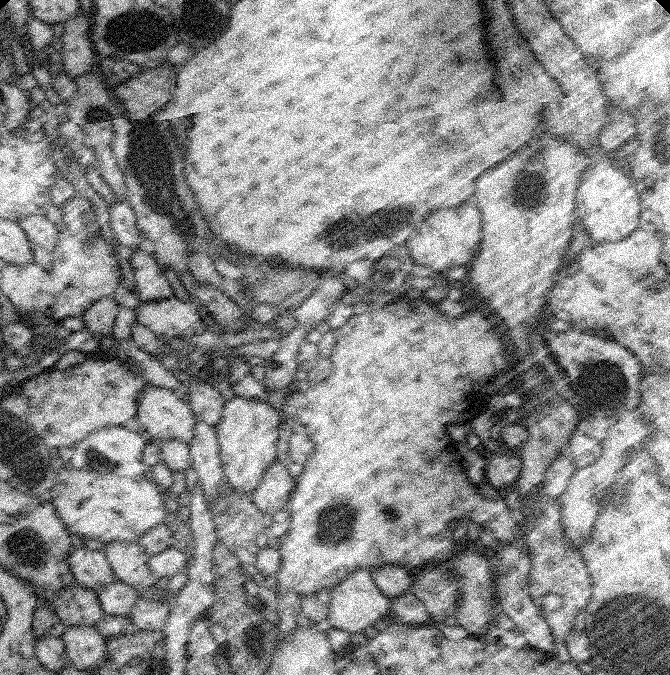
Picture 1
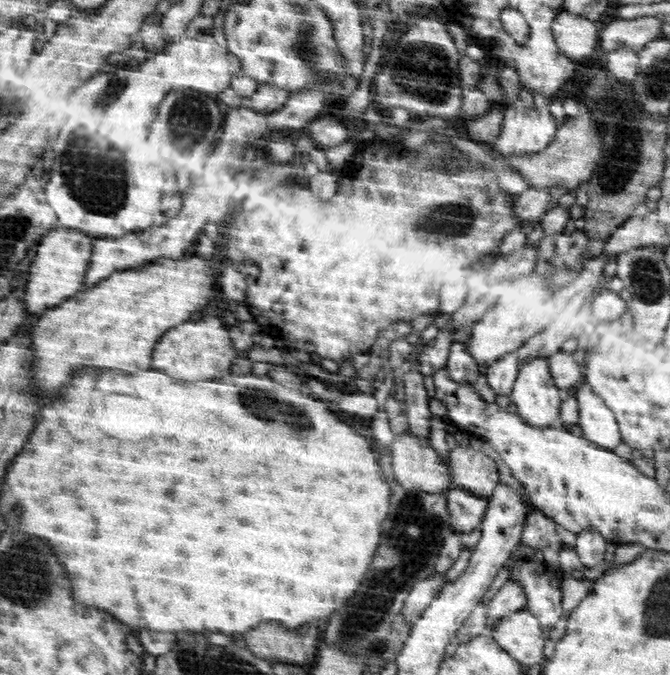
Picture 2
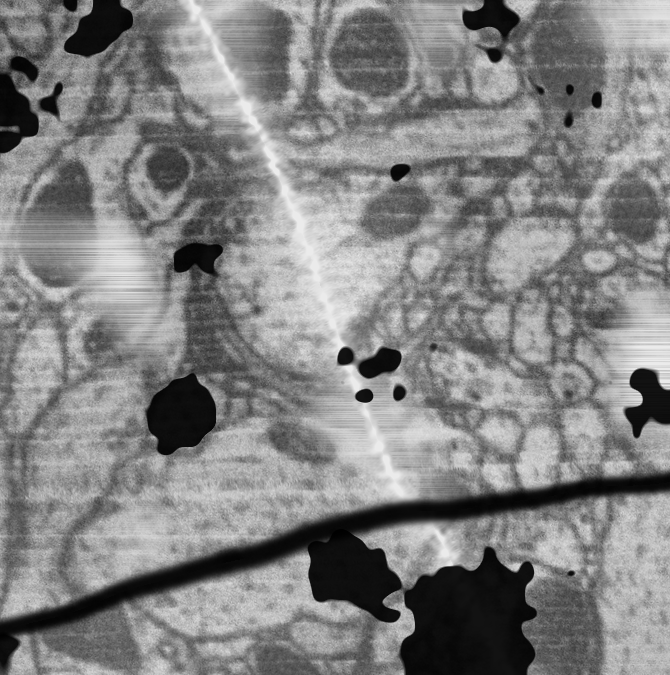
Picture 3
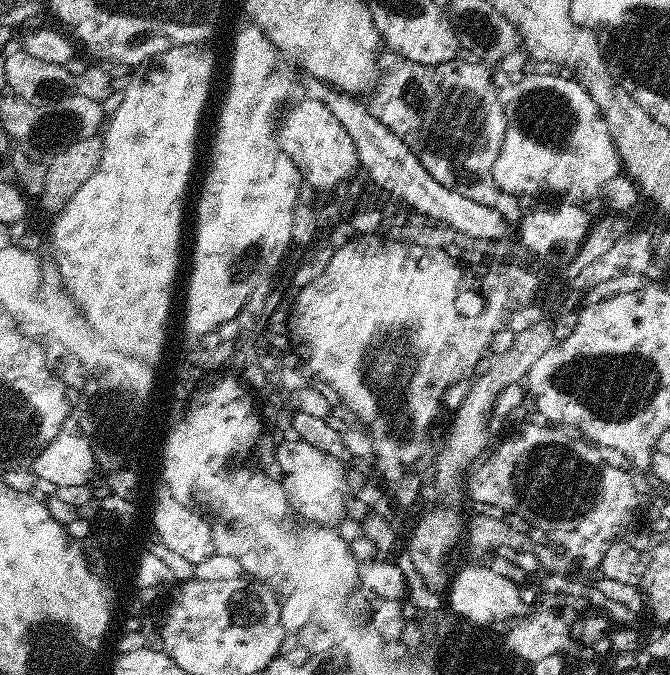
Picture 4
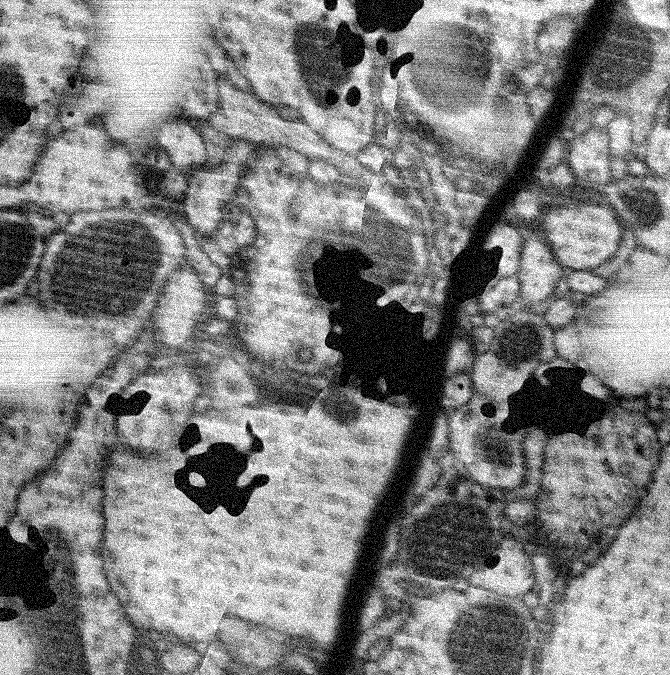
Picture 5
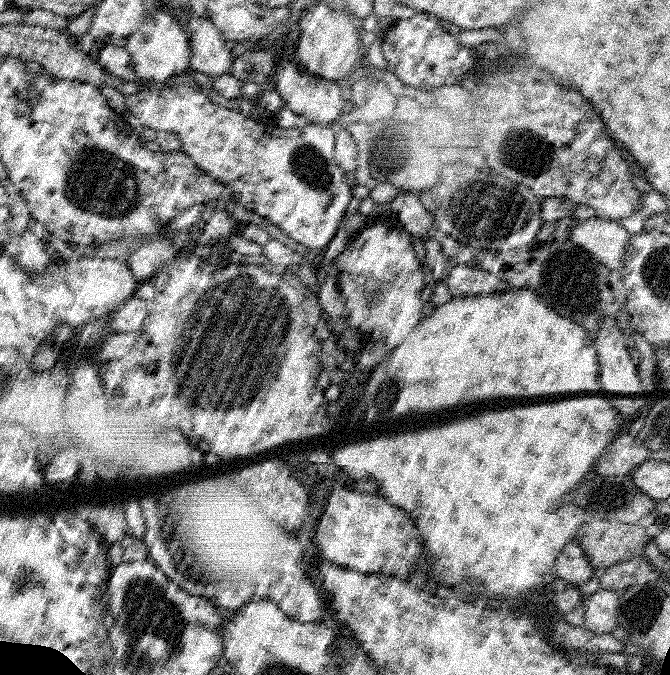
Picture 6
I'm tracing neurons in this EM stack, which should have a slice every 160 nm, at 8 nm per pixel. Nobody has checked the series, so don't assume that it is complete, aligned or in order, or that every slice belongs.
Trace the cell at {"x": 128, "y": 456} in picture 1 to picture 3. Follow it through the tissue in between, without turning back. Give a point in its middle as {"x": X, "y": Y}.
{"x": 585, "y": 352}

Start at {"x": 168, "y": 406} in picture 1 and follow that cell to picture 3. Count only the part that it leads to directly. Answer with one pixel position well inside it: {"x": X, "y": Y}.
{"x": 533, "y": 337}

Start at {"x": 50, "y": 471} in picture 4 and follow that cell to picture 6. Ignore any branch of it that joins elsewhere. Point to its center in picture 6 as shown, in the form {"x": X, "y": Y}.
{"x": 607, "y": 239}

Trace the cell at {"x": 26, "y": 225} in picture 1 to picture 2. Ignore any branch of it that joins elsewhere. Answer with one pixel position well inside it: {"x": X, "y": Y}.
{"x": 511, "y": 599}

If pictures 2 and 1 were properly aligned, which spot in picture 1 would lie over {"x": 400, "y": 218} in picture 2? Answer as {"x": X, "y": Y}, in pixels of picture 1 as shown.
{"x": 385, "y": 471}

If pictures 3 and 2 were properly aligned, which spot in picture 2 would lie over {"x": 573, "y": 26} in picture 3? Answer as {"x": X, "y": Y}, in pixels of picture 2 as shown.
{"x": 626, "y": 83}

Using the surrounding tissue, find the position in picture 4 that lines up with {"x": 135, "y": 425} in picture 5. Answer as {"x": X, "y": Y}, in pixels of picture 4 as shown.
{"x": 287, "y": 103}

